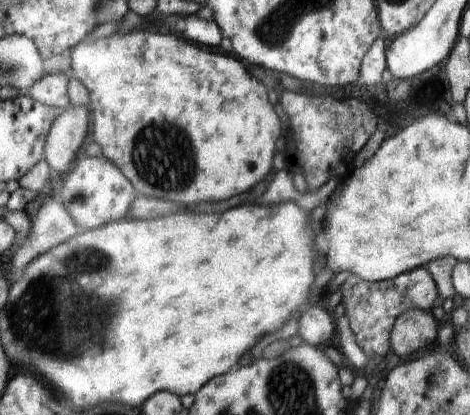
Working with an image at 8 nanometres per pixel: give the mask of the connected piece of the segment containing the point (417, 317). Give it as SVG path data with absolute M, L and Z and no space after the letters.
M406 309L394 321L390 333L391 351L403 358L432 345L437 339L439 327L431 311Z

